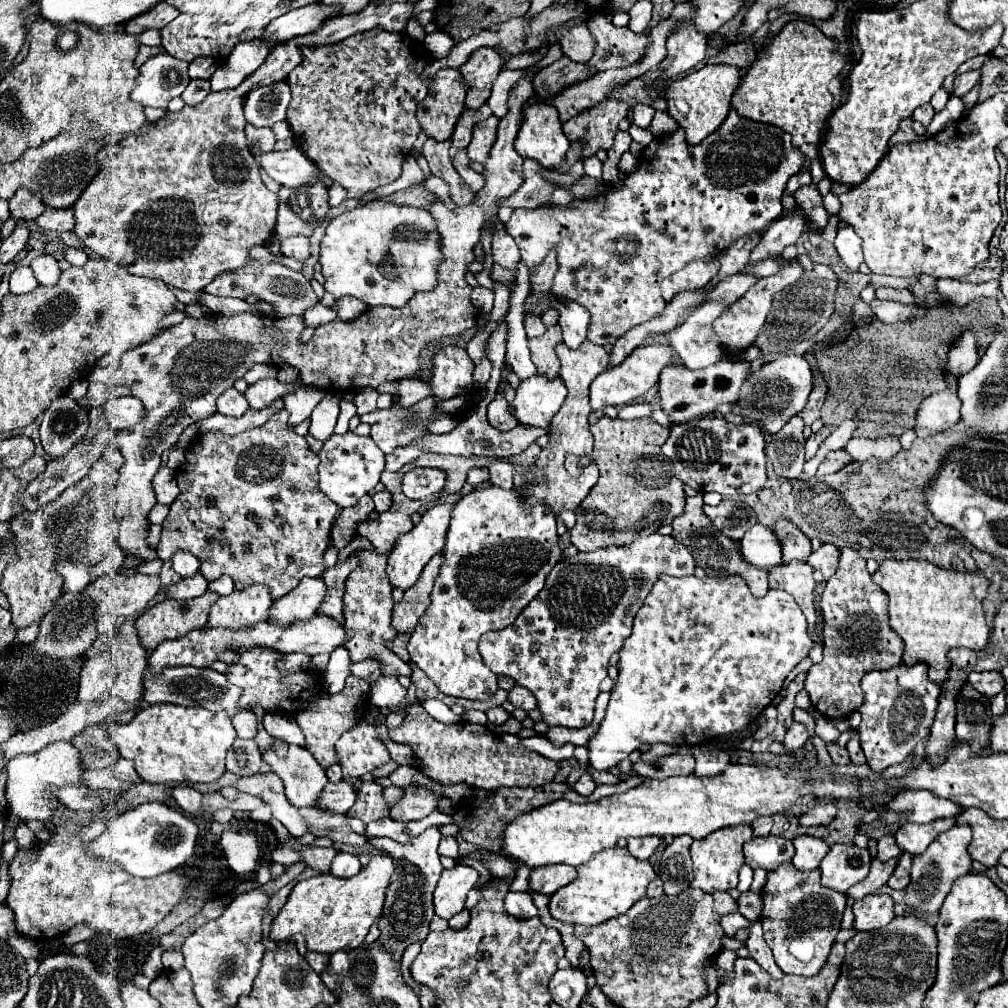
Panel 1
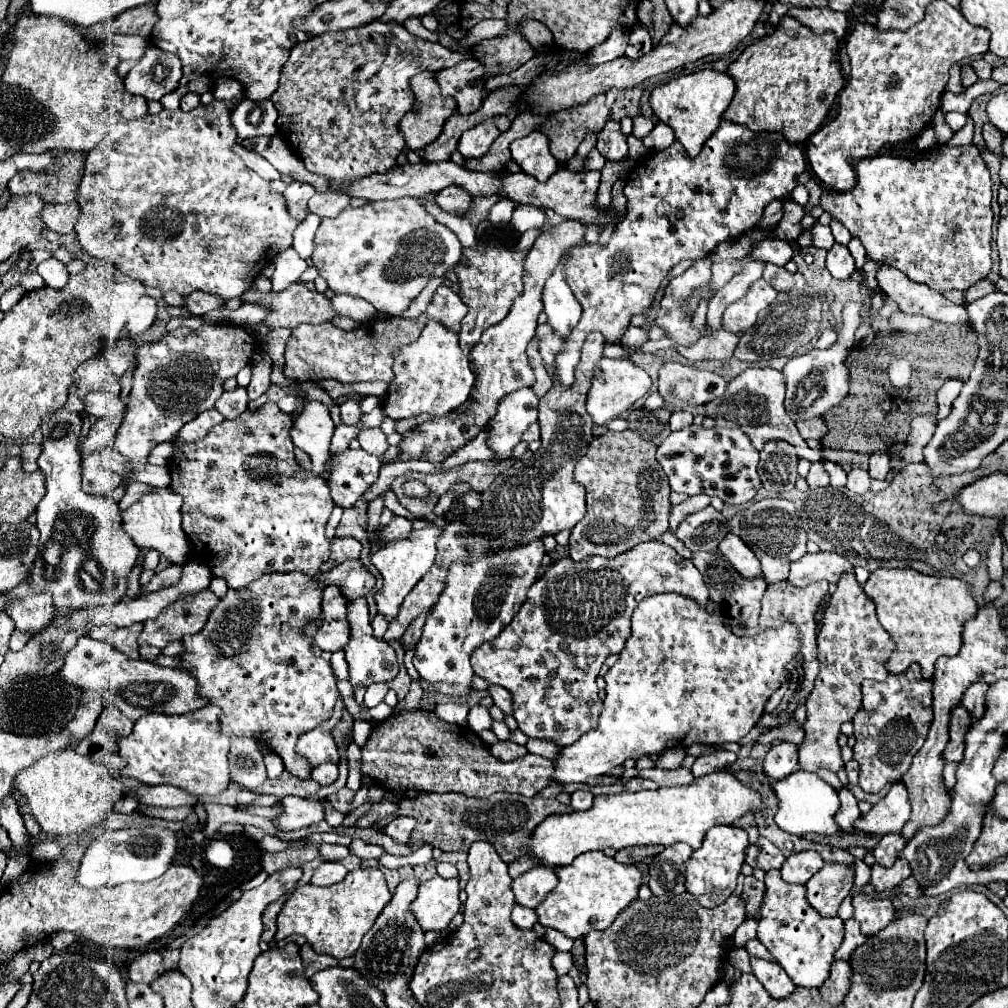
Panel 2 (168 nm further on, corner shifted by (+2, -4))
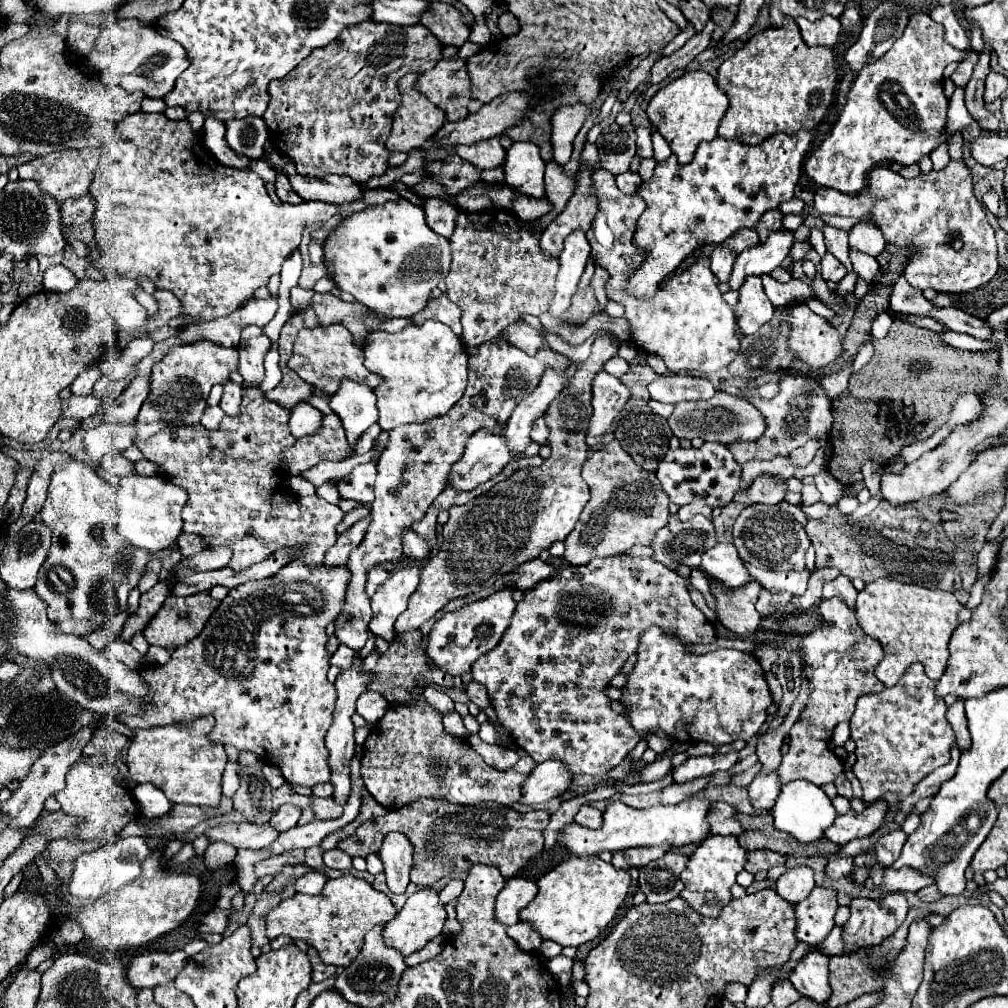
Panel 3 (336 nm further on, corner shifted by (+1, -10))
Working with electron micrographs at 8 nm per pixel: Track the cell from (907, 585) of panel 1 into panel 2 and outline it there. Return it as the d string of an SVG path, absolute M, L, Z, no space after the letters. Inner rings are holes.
M889 568L871 572L863 590L877 606L877 618L897 644L887 662L893 674L905 672L913 662L923 670L923 678L931 680L935 660L939 656L955 656L963 646L965 620L975 618L979 606L971 594L973 584L961 578L943 578L921 574L913 568Z

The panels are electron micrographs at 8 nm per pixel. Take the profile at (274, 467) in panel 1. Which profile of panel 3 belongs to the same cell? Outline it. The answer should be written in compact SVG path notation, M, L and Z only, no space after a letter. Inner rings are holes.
M244 384L240 414L236 418L224 416L216 430L206 430L198 422L192 426L178 426L174 430L166 428L150 436L146 442L134 442L146 460L154 462L172 484L182 486L188 492L188 502L182 512L184 532L204 536L210 546L230 546L234 552L230 568L236 568L236 572L264 560L268 552L276 552L276 548L294 548L296 544L308 544L308 556L302 556L302 560L314 568L324 562L326 550L336 542L336 524L342 520L344 512L318 496L296 498L286 492L278 454L296 442L288 430L288 416L290 412L278 402L268 400L256 384Z

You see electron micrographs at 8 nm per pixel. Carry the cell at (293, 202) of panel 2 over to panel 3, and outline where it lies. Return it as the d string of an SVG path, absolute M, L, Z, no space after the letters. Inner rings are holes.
M276 172L276 182L274 182L274 186L276 186L276 194L278 194L278 198L280 198L282 202L288 202L288 204L300 204L300 202L304 202L304 200L292 190L286 174Z

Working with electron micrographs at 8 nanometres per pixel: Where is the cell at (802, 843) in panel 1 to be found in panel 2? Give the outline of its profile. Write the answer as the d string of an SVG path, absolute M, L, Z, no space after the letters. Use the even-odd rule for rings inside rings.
M813 850L793 852L781 866L781 876L791 884L805 884L817 870L823 868L823 864L823 858Z

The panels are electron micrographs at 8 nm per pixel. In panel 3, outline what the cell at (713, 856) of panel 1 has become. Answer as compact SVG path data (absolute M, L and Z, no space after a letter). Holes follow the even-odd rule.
M736 836L706 838L688 858L686 870L680 874L680 880L684 880L684 890L680 892L680 898L684 898L702 916L716 918L720 910L732 900L730 888L736 882L736 874L744 868L744 862L746 862L746 850L738 844Z

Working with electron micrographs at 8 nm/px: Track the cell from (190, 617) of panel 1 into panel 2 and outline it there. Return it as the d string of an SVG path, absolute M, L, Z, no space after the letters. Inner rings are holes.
M205 590L195 598L183 598L175 602L175 606L167 606L167 610L163 610L163 614L159 614L155 620L143 622L139 644L157 646L163 650L169 642L201 632L217 604L219 598L211 590Z

